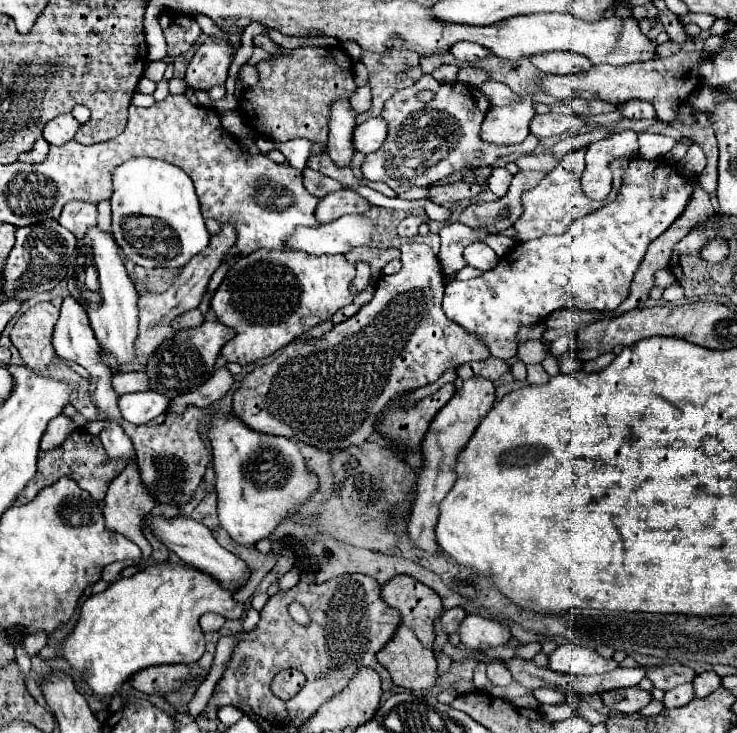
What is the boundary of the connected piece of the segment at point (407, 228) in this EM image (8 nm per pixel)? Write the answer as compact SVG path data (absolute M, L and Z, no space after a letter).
M408 216L408 218L404 218L404 220L400 222L398 234L400 234L402 238L416 238L420 224L422 224L422 220L420 220L418 216Z

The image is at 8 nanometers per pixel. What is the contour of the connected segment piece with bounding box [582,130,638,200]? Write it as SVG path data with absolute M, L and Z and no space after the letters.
M632 130L606 136L588 146L586 170L582 176L582 190L592 200L604 200L612 188L610 162L616 158L632 160L638 156L638 134Z

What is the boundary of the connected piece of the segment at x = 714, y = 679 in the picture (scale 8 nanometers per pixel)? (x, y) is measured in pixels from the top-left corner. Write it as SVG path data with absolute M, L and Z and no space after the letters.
M702 672L694 678L692 686L694 686L694 696L696 698L706 698L720 686L720 678L714 672Z

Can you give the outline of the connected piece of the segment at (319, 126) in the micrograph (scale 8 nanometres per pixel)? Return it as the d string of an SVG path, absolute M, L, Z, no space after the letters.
M256 36L254 46L266 50L270 54L268 60L262 60L256 64L258 70L258 84L252 88L246 88L238 102L238 114L242 116L244 124L256 132L262 138L272 140L274 144L282 144L294 138L308 138L312 142L326 148L328 143L328 116L330 116L330 104L336 98L350 98L356 90L354 84L354 70L352 70L352 58L344 52L344 48L334 46L300 46L294 50L288 50L276 42L272 42L268 36Z

